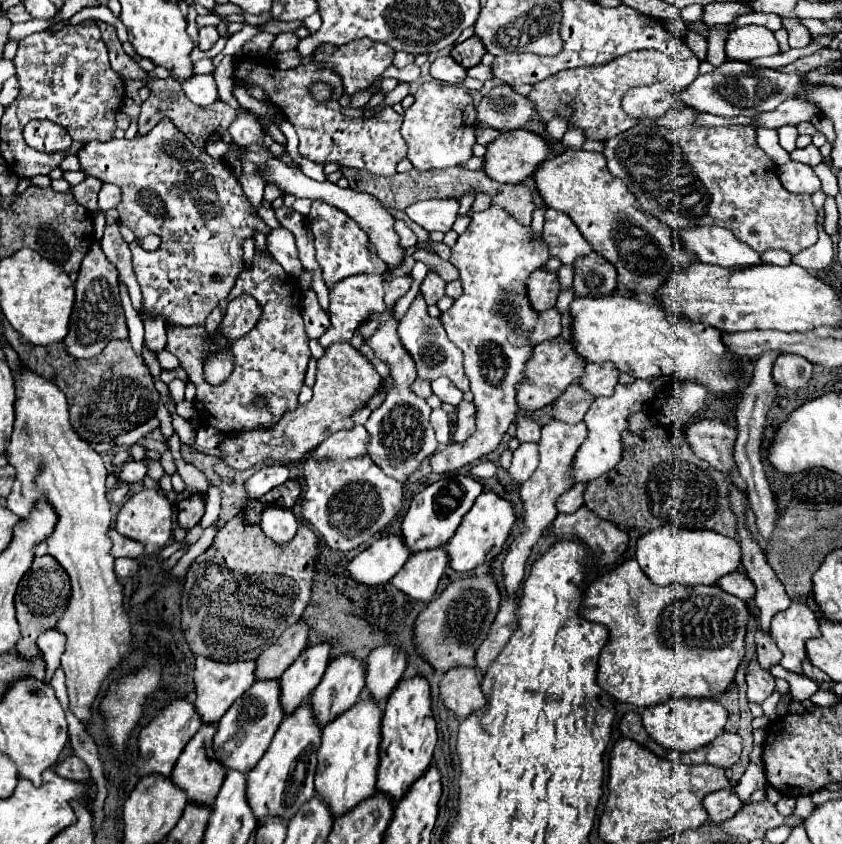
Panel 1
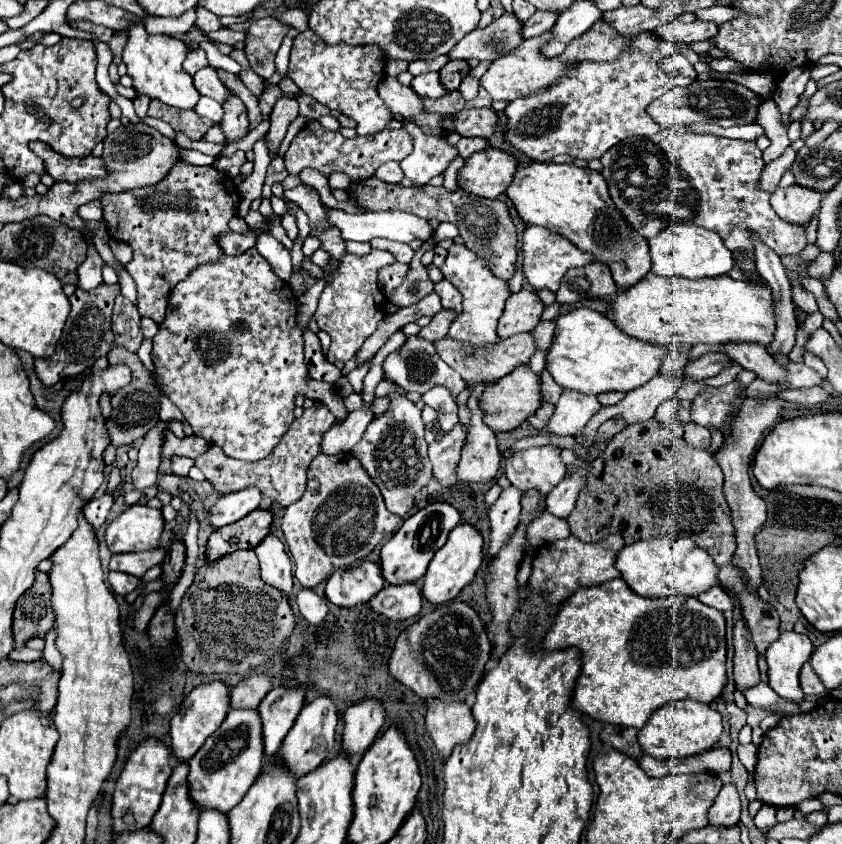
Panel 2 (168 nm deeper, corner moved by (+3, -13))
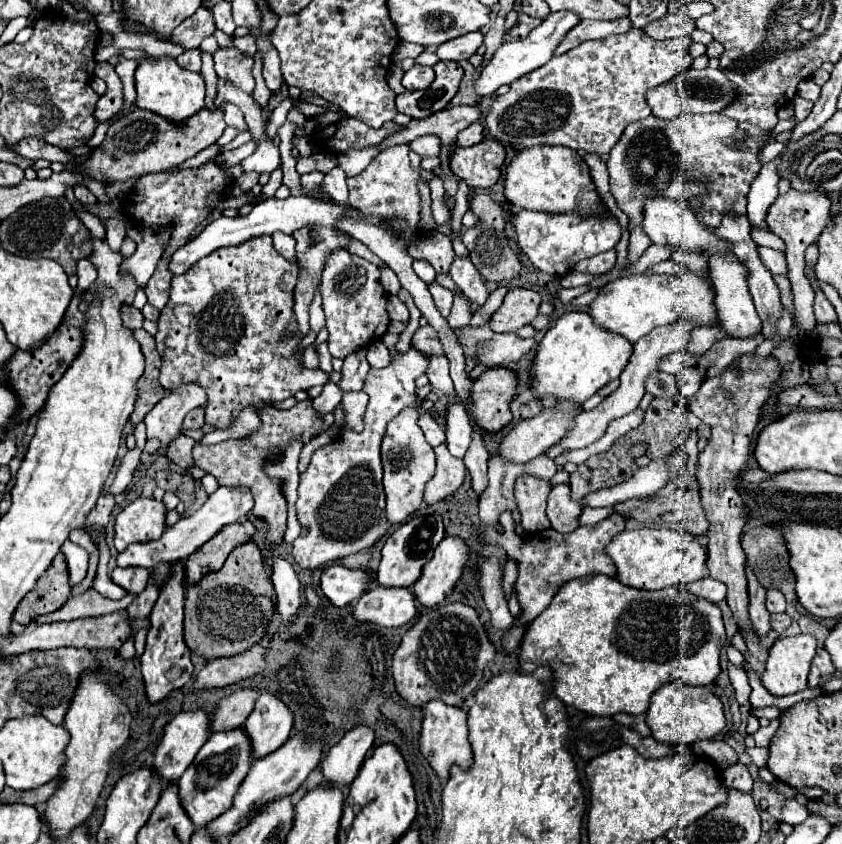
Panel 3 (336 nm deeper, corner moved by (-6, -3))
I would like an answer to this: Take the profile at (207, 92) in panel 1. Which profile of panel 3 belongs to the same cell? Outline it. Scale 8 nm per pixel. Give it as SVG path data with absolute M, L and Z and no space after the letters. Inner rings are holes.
M222 104L222 108L224 108L224 120L226 120L228 126L236 128L238 132L244 132L248 128L246 122L244 122L244 118L242 118L242 112L238 110L238 106L234 106L234 104Z

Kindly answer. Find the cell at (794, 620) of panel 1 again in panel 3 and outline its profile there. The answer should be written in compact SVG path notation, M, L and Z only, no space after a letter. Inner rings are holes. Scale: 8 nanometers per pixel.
M798 634L774 642L762 674L762 686L772 696L786 696L804 690L814 654L816 640L810 634Z

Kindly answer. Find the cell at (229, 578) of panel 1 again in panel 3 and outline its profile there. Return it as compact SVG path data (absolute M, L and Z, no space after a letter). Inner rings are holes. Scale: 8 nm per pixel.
M246 542L238 548L234 548L218 572L206 574L206 578L202 578L202 582L198 582L196 586L190 586L186 590L186 606L184 606L184 642L186 642L186 646L192 652L204 656L206 660L240 654L240 652L252 648L256 642L260 642L266 636L266 628L270 626L270 622L274 618L272 608L276 606L276 600L272 602L270 598L274 598L274 588L272 588L272 582L268 580L268 576L264 574L262 550L258 548L258 544Z

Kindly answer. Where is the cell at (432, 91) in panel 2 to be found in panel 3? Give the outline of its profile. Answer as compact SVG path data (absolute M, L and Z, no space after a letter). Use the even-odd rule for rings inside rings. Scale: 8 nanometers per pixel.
M414 64L410 70L404 72L402 76L402 86L406 86L406 90L424 90L430 86L430 82L434 80L434 70Z

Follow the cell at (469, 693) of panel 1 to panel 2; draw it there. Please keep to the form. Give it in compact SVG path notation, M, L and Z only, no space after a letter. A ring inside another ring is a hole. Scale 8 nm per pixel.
M431 700L425 720L427 732L431 734L441 758L447 758L457 744L469 740L477 726L471 708L465 702L443 704L443 700Z

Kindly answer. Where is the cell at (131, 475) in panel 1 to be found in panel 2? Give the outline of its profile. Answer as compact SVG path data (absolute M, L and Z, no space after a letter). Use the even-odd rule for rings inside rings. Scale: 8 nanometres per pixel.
M159 422L153 432L147 432L139 448L139 462L133 468L133 486L135 490L145 490L157 484L159 464L161 464L161 444L163 432L169 428L167 422Z

